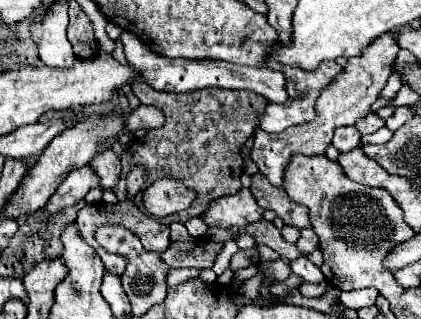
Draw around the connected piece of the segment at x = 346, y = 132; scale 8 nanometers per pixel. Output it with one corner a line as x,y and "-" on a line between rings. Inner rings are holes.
339,127
339,129
335,129
333,147
335,147
339,153
353,151
353,149
359,147
359,145
361,145
361,133
357,131
357,127

